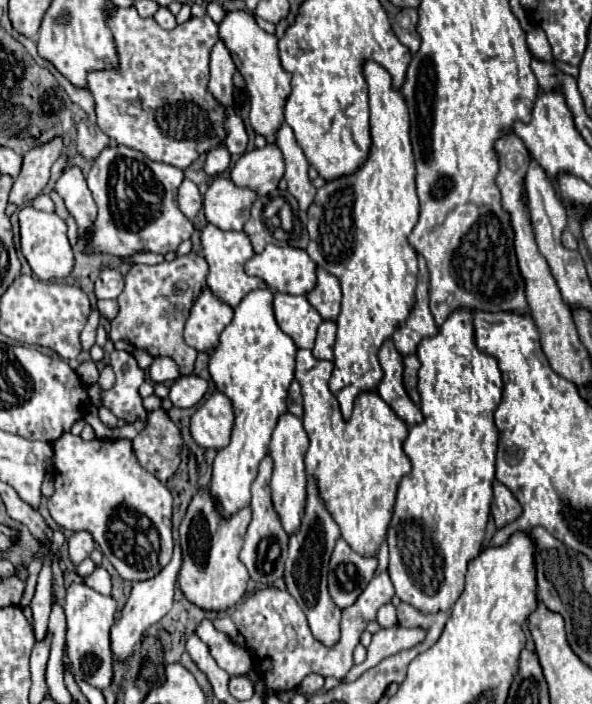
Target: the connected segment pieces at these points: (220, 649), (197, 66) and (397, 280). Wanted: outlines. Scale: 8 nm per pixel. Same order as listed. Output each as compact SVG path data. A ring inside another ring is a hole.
M202 619L200 625L196 627L198 637L210 647L212 657L216 663L230 675L246 675L252 667L250 653L244 647L238 647L236 643L228 641L228 637L220 631L214 629L210 619Z
M110 7L108 27L116 41L118 63L112 69L90 71L88 89L96 103L98 127L116 143L136 149L152 161L162 161L178 169L188 167L200 153L206 153L224 143L224 109L208 91L208 63L210 51L218 41L218 25L208 17L192 17L176 25L172 31L162 29L152 17L142 19L136 7Z
M364 61L362 73L370 93L370 153L366 161L358 167L358 171L326 181L326 185L316 191L316 197L308 209L310 243L306 251L318 267L338 277L342 285L342 311L336 319L338 333L334 345L334 371L330 379L330 391L338 399L344 419L352 415L354 397L362 391L376 389L378 381L382 379L378 349L386 339L392 337L394 329L406 321L410 307L414 305L414 289L418 275L416 251L408 243L408 235L420 215L420 203L416 199L414 185L416 165L410 141L408 103L402 91L392 87L392 75L388 75L388 71L376 61Z

